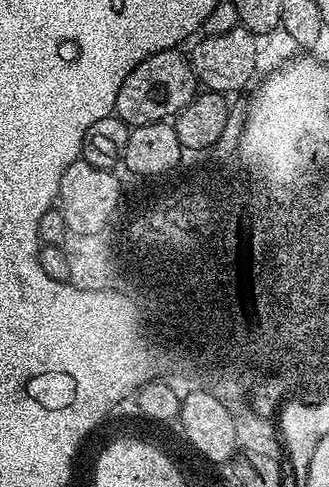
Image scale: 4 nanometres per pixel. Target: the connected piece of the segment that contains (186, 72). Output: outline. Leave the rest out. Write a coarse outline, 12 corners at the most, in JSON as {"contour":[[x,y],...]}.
{"contour":[[154,53],[122,81],[129,128],[171,120],[197,95],[189,56]]}

